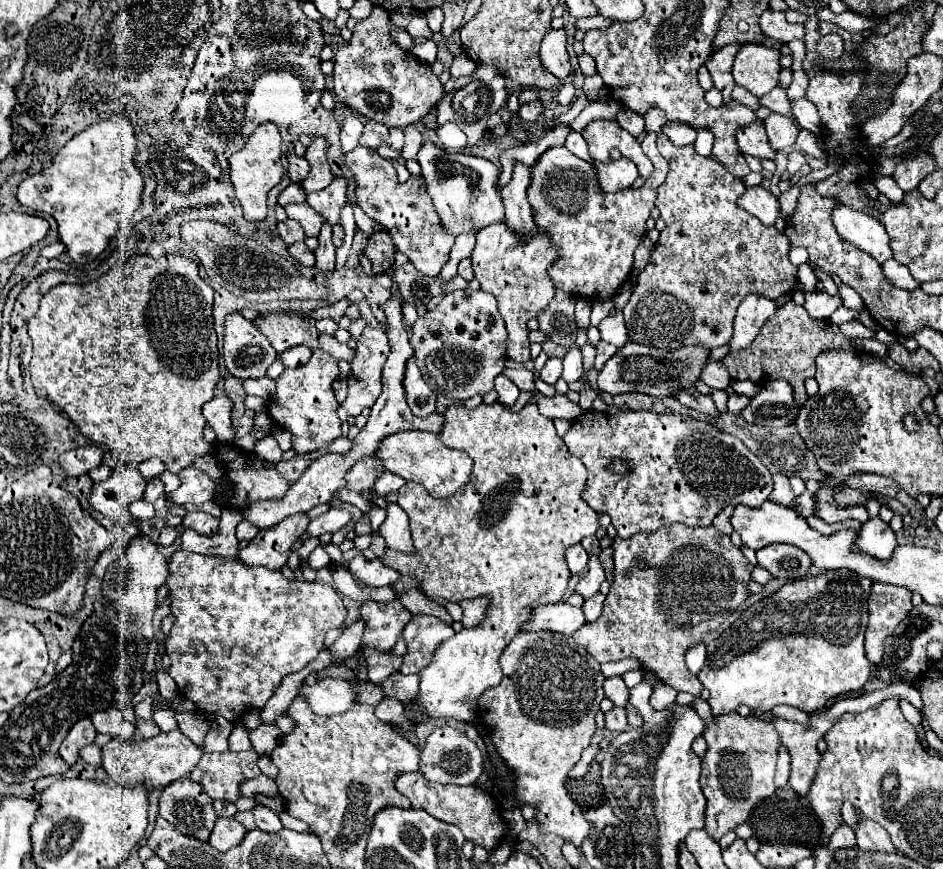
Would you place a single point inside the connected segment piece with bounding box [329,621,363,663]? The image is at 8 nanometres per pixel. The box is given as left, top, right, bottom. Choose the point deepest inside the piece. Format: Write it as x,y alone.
346,646

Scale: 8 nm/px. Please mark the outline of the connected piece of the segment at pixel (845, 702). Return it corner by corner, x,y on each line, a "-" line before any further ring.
899,683
899,685
889,685
885,689
877,689
877,691
871,691
871,693
865,693
861,695
861,699
839,699
835,701
829,709
823,709
819,713
811,713
809,715
809,721
807,725
801,725
801,723
795,723
795,721
787,721
787,719
773,719
773,727
777,729
779,733
779,741
781,745
789,751
791,755
791,777
789,777
789,785
793,787
793,791
797,795
807,795
809,787
811,787
811,781
815,777
815,769
817,769
817,763
819,763
819,751
817,751
817,741
835,725
835,721
843,715
843,713
861,713
861,711
867,711
871,707
877,707
881,705
885,699
891,699
891,697
897,697
897,699
907,699
913,707
921,709
923,707
923,701
921,701
921,695
917,691
913,691
913,687
909,683

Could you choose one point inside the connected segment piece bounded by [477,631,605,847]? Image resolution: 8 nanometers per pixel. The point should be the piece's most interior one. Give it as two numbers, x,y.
541,716

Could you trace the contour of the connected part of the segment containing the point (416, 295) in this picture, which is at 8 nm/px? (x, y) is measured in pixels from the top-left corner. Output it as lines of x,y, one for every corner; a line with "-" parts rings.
411,263
397,265
393,269
393,279
395,279
403,299
413,303
415,307
427,305
429,299
439,295
439,293
451,293
455,289
467,289
467,281
459,275
453,281
449,281
447,285
441,285
437,279
431,279
431,277
423,275
421,271
417,271

